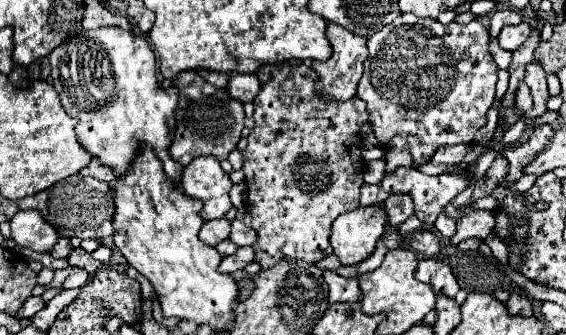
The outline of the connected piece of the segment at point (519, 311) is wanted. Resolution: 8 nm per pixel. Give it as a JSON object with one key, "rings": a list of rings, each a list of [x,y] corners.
{"rings":[[[511,293],[509,301],[507,301],[507,309],[511,315],[523,315],[523,317],[531,317],[533,315],[533,305],[525,295],[519,293]]]}

